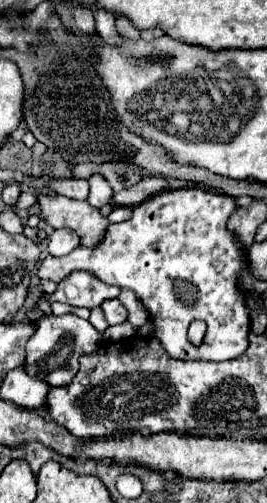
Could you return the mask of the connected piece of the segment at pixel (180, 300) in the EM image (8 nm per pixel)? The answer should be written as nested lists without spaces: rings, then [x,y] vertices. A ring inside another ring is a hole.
[[[181,188],[181,190],[167,190],[167,192],[161,192],[157,196],[151,196],[147,198],[145,202],[141,202],[139,206],[133,208],[133,216],[125,222],[119,222],[119,224],[109,224],[109,228],[105,230],[105,236],[103,240],[93,246],[93,248],[87,248],[87,246],[77,246],[69,256],[63,256],[63,258],[55,258],[55,256],[47,256],[45,262],[41,264],[41,268],[37,270],[37,274],[43,278],[43,280],[53,280],[53,282],[61,282],[69,272],[73,270],[89,270],[91,274],[95,274],[99,280],[103,280],[105,284],[115,284],[119,288],[129,288],[137,294],[137,298],[141,300],[141,304],[145,306],[145,310],[149,312],[149,320],[151,324],[155,326],[155,332],[153,336],[161,342],[163,350],[175,358],[175,360],[197,360],[197,362],[221,362],[221,360],[233,360],[237,356],[241,356],[247,346],[249,346],[249,332],[251,332],[251,310],[249,310],[249,304],[247,304],[247,292],[239,286],[239,280],[237,276],[243,272],[243,270],[249,270],[251,268],[251,262],[249,262],[249,256],[247,252],[243,250],[243,244],[239,240],[239,236],[235,232],[229,232],[227,230],[227,220],[229,216],[237,210],[237,202],[235,198],[227,196],[227,194],[211,194],[207,190],[201,190],[201,188]],[[193,320],[203,320],[207,324],[207,334],[201,342],[201,346],[195,346],[189,342],[187,338],[187,328]]]

